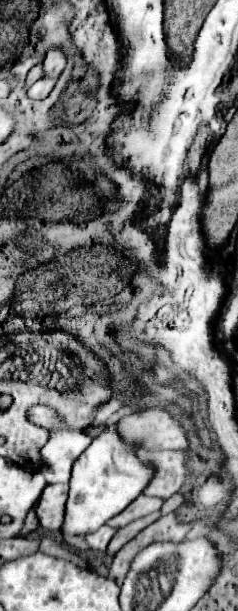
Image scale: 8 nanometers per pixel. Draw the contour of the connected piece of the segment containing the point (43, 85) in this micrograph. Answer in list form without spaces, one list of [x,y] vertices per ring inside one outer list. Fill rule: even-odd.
[[[41,78],[41,80],[37,80],[37,82],[29,88],[29,96],[31,96],[31,98],[37,98],[37,100],[47,98],[49,92],[53,90],[55,82],[57,82],[57,78]]]

